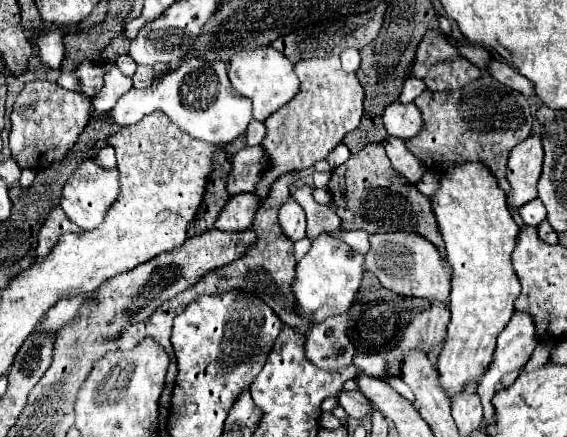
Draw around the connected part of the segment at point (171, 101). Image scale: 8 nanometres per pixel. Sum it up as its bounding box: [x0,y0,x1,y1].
[105,57,251,145]

